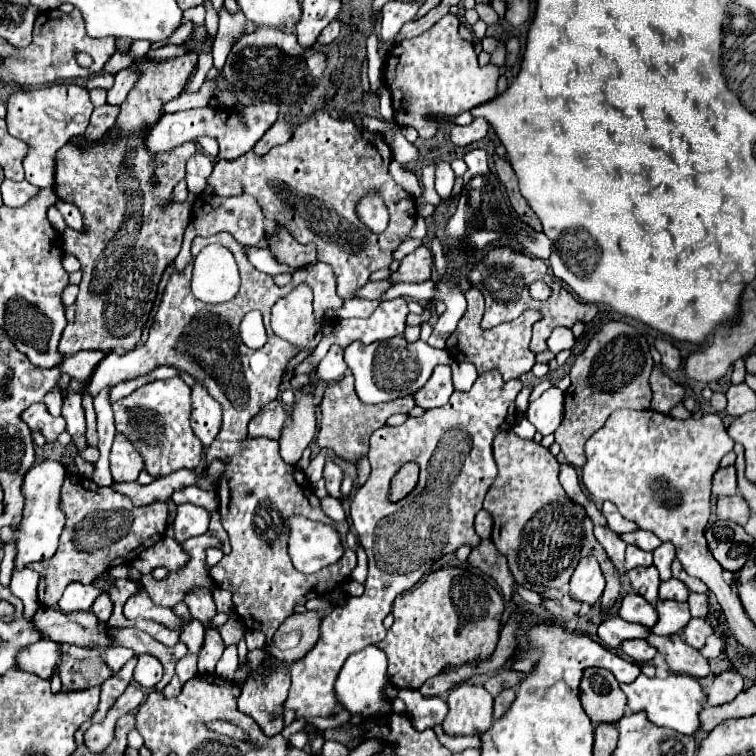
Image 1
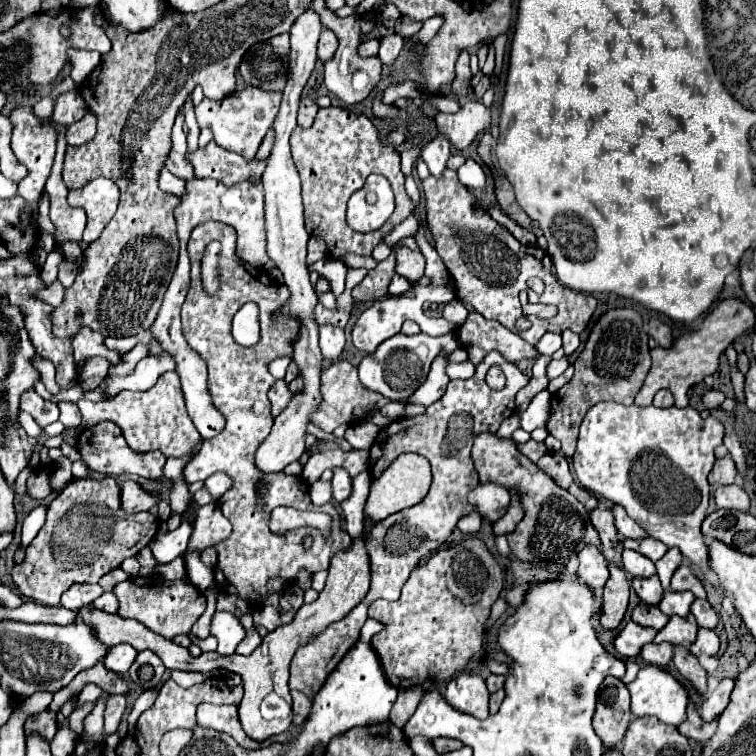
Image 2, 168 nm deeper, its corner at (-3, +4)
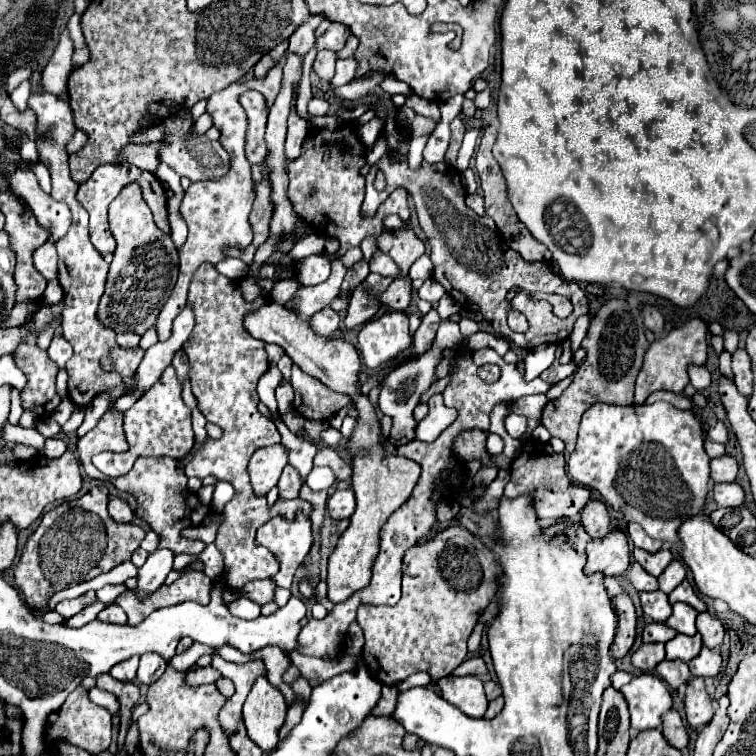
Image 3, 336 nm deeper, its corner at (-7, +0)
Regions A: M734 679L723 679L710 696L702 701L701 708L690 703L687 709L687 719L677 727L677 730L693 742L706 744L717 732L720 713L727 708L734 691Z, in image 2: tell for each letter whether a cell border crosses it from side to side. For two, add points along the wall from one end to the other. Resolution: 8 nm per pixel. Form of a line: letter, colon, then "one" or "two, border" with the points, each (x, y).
A: two, border (700, 709), (701, 717), (708, 721), (716, 715), (719, 716)

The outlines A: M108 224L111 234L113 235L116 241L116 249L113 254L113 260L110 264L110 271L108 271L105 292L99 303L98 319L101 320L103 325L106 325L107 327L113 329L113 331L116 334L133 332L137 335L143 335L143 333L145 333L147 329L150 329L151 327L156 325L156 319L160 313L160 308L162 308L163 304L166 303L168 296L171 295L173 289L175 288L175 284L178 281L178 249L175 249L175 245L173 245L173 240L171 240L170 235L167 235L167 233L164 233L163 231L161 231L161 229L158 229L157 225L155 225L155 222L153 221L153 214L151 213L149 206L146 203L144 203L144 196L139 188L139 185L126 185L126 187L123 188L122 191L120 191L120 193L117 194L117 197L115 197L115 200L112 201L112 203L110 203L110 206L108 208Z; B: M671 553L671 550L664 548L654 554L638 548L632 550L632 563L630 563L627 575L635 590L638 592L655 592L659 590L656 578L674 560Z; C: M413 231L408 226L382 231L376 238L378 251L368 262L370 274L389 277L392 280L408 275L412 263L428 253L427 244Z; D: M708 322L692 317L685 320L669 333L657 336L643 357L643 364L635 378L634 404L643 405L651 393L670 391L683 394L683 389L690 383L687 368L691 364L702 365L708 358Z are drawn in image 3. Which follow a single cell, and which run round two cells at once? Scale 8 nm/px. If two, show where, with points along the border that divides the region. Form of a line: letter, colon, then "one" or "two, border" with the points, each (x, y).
A: one
B: two, border (632, 560), (638, 562), (655, 578)
C: two, border (378, 251), (384, 252), (402, 274)
D: one

